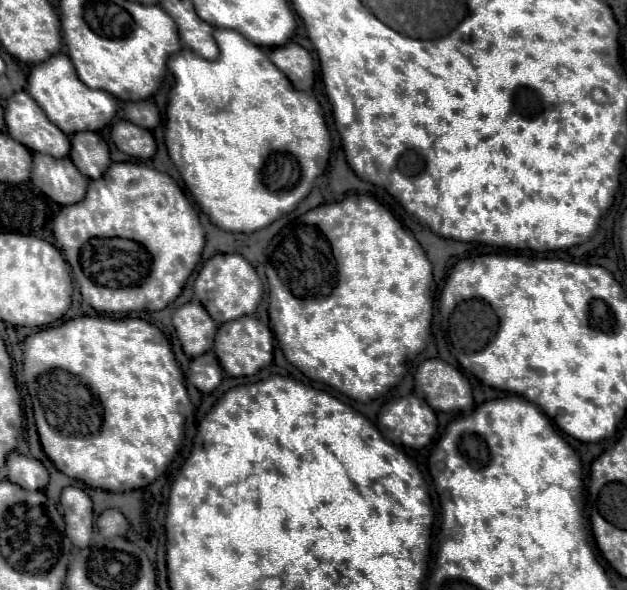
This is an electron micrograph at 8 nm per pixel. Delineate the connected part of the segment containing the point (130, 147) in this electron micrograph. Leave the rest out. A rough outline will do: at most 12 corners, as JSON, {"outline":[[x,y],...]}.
{"outline":[[125,119],[113,123],[119,151],[137,159],[155,153],[151,131]]}

